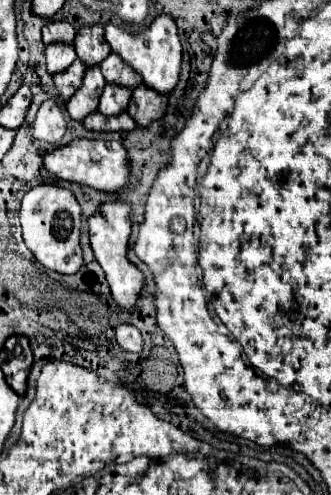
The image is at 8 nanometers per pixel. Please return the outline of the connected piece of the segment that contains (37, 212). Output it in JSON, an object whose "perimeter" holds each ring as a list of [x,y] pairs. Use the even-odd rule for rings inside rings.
{"perimeter":[[[40,185],[30,189],[22,199],[20,209],[20,223],[22,223],[22,237],[32,255],[50,271],[62,275],[74,275],[82,267],[82,249],[80,249],[80,221],[82,211],[72,195],[72,191],[56,185]]]}

